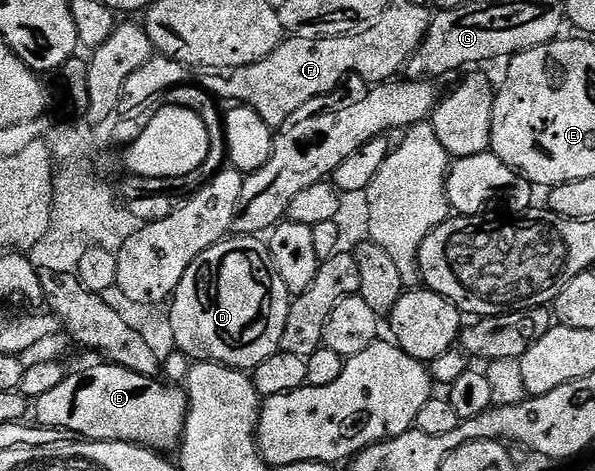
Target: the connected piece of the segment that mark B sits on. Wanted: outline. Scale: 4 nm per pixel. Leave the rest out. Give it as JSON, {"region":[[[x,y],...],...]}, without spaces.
{"region":[[[98,361],[95,367],[87,371],[67,374],[66,379],[57,385],[56,389],[44,393],[33,404],[32,411],[38,414],[37,422],[44,427],[58,427],[62,431],[76,433],[83,440],[100,443],[141,443],[159,453],[170,453],[182,442],[182,431],[186,427],[186,413],[188,410],[188,396],[185,390],[167,385],[157,378],[141,376],[128,368],[115,363]]]}

